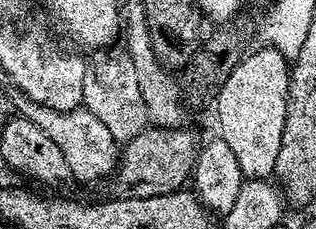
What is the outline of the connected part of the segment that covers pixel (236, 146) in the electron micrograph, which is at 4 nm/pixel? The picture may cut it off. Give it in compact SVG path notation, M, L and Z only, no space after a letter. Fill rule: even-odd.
M251 50L243 54L241 61L232 69L228 81L224 81L224 89L220 89L216 100L218 107L217 134L226 142L228 149L236 153L236 161L240 164L246 179L269 180L274 173L276 156L280 153L280 137L284 137L284 117L286 116L286 102L290 88L290 67L288 60L276 50Z

